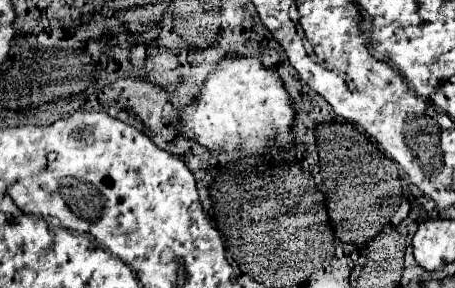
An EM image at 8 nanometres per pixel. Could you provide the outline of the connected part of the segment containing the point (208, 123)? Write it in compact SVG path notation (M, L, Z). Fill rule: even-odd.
M227 55L219 61L219 71L205 81L197 105L185 107L177 127L187 139L195 139L215 153L259 153L271 141L281 141L283 149L293 147L293 117L293 103L273 69L265 69L257 57Z

